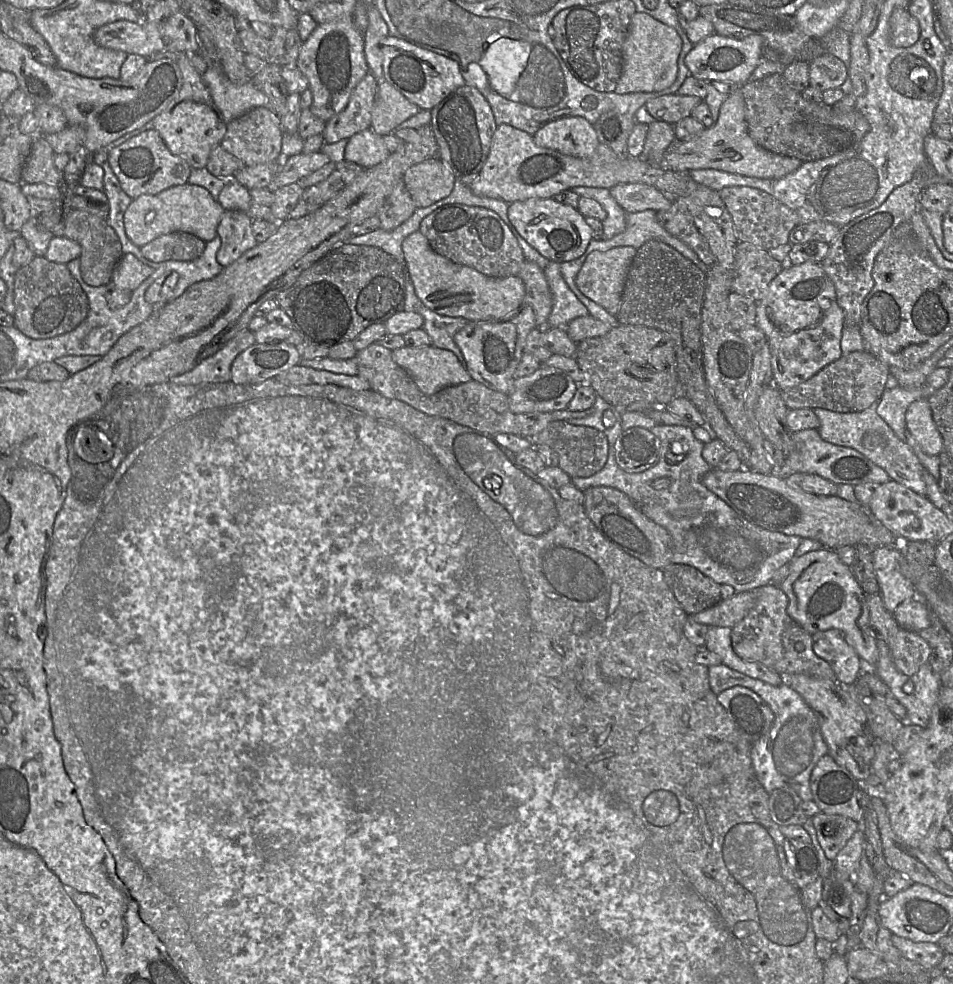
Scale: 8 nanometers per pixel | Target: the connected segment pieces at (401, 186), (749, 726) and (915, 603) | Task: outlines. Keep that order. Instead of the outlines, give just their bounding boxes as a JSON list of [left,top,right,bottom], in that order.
[[376,182,415,230],[717,686,774,745],[893,596,932,633]]

